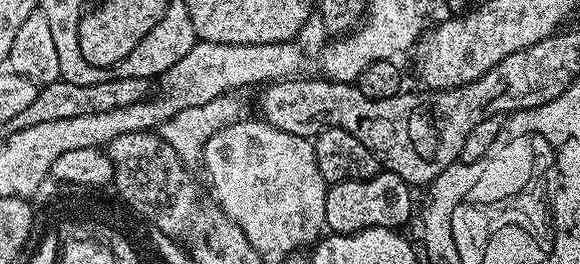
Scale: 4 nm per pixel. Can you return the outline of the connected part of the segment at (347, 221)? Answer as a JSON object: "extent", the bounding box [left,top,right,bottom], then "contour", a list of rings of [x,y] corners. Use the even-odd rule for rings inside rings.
{"extent":[325,171,413,234],"contour":[[[378,171],[371,179],[344,181],[329,185],[325,191],[325,229],[330,234],[358,233],[361,229],[374,229],[375,227],[400,230],[401,225],[407,224],[409,216],[413,213],[413,197],[409,193],[412,193],[411,186],[403,179],[399,179],[399,175],[388,171]]]}

